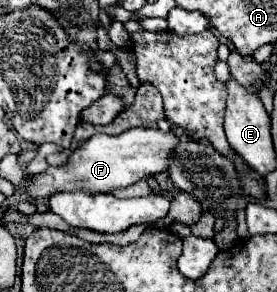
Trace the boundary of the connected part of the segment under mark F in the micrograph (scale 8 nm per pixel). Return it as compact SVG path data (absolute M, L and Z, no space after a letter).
M129 129L121 135L93 135L81 143L65 165L47 167L47 171L37 173L27 179L25 193L31 199L43 199L61 191L85 191L85 193L111 193L115 189L125 189L137 183L143 177L155 175L167 169L167 157L175 149L179 139L169 133L161 133L159 129Z

